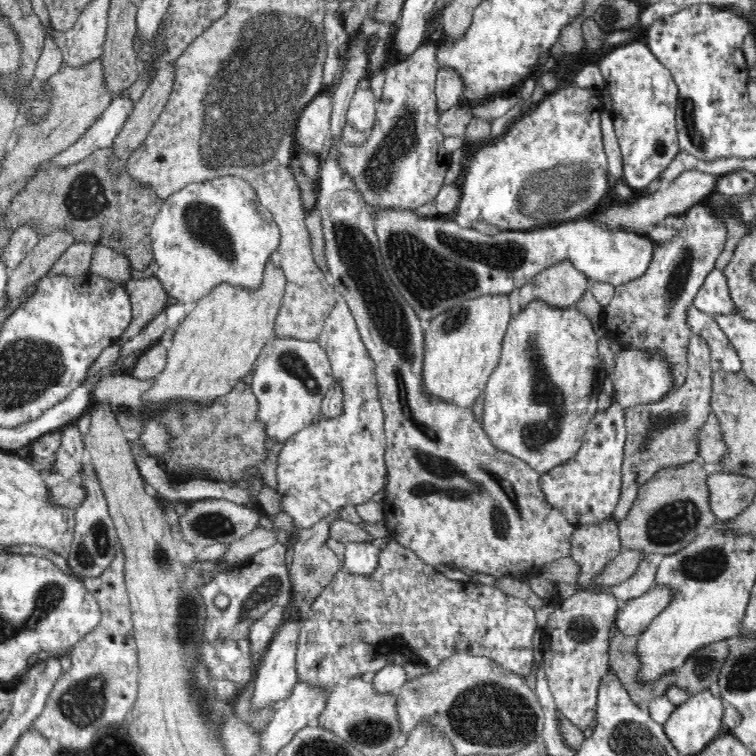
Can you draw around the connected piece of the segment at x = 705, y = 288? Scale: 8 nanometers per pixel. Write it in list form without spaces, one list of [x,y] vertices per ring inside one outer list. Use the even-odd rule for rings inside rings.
[[[712,269],[699,288],[693,304],[710,315],[737,314],[723,270]]]

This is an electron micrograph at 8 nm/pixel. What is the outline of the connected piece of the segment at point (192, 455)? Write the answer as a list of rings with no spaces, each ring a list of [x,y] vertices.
[[[240,379],[228,394],[220,395],[207,408],[174,406],[162,419],[172,433],[172,450],[158,456],[160,466],[174,482],[184,482],[192,476],[211,478],[229,486],[246,484],[246,468],[258,466],[266,460],[266,431],[250,425],[258,410],[258,397],[252,385]]]

